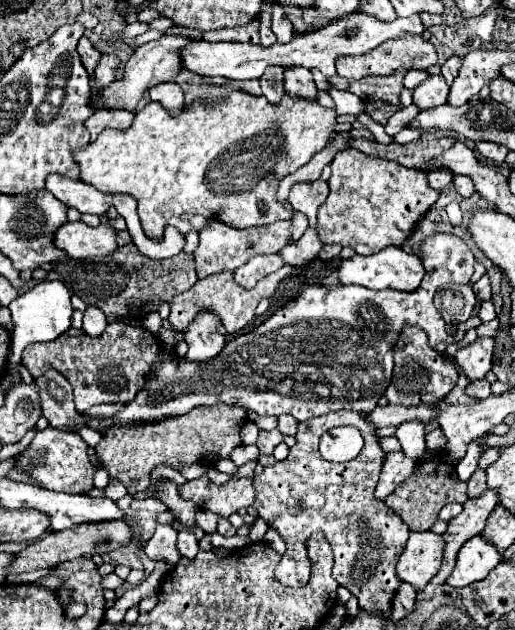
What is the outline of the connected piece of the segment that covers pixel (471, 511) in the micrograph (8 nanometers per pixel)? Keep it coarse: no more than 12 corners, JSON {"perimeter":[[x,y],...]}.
{"perimeter":[[497,489],[463,503],[449,521],[443,563],[431,585],[417,591],[417,601],[433,597],[455,569],[455,555],[479,535],[497,505]]}

